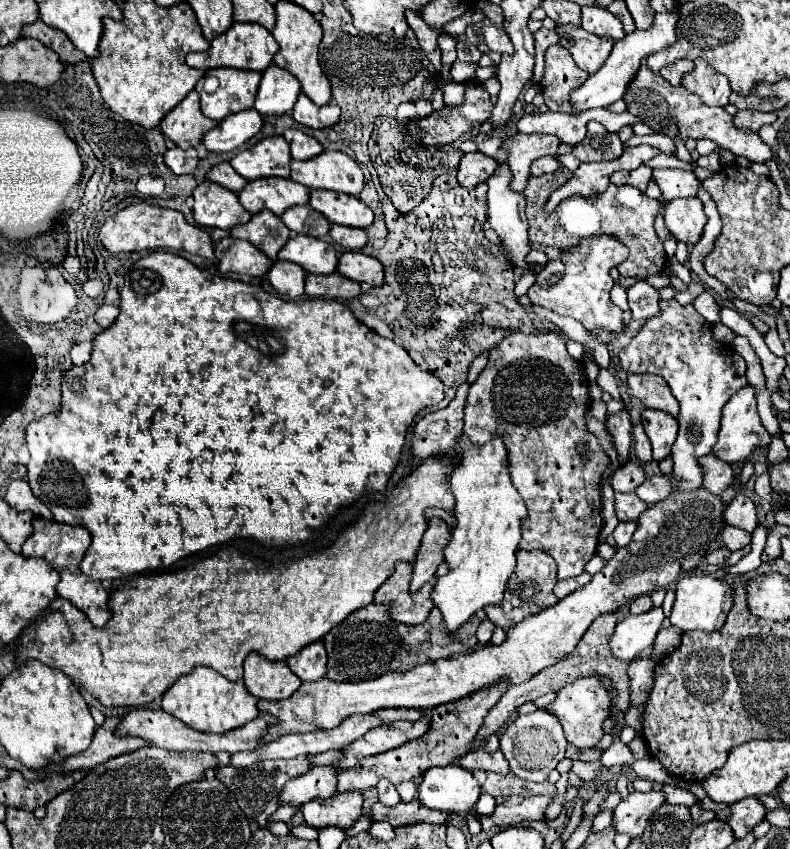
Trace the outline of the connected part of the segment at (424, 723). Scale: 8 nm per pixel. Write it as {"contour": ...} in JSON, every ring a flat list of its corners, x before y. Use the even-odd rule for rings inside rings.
{"contour":[[423,714,423,718,417,722,391,722,389,726,373,728,359,740,347,744,341,750,343,756,339,758,339,762,343,762,343,768,353,768,357,760,397,748,417,736,423,736,427,728,429,728,429,714]]}

